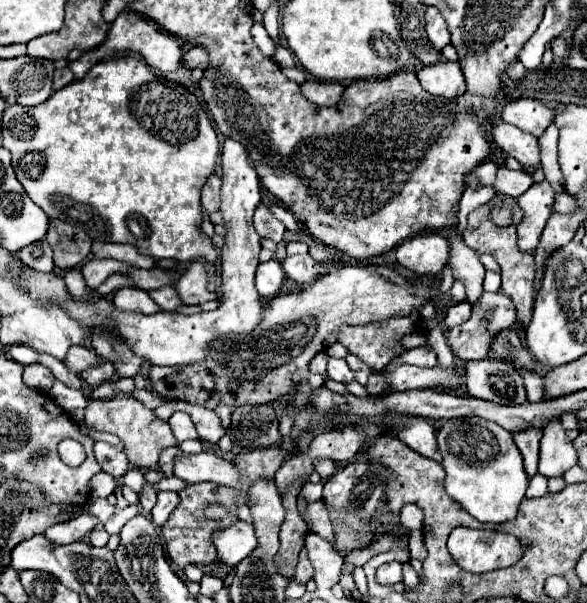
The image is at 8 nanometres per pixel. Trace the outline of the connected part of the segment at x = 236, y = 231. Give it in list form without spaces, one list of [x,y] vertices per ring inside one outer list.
[[[225,138],[223,142],[223,154],[221,154],[221,216],[225,220],[225,228],[227,228],[227,236],[225,236],[225,246],[221,252],[221,284],[223,284],[223,292],[221,292],[221,304],[217,310],[213,312],[201,312],[201,314],[193,314],[193,316],[185,316],[185,314],[173,314],[173,312],[157,312],[151,316],[145,314],[123,314],[119,312],[109,300],[99,298],[93,304],[83,304],[83,302],[75,302],[67,290],[65,284],[61,280],[61,276],[57,272],[49,272],[49,274],[41,274],[37,270],[27,270],[29,278],[23,282],[25,288],[29,290],[29,294],[33,294],[33,298],[39,298],[43,302],[51,300],[51,302],[59,302],[65,310],[69,310],[69,314],[79,320],[83,324],[83,328],[115,328],[119,330],[119,334],[125,338],[125,342],[131,346],[131,350],[143,358],[147,358],[151,364],[159,364],[159,366],[187,366],[187,364],[195,364],[201,362],[211,348],[211,342],[221,338],[221,336],[229,336],[229,334],[249,334],[257,328],[257,324],[263,318],[263,310],[265,310],[265,302],[261,300],[259,292],[255,290],[253,284],[253,276],[255,270],[259,266],[259,234],[253,228],[253,212],[255,206],[261,202],[261,186],[259,186],[259,176],[255,172],[255,168],[251,166],[251,158],[249,152],[245,150],[245,146],[241,142],[235,142],[233,138]]]

